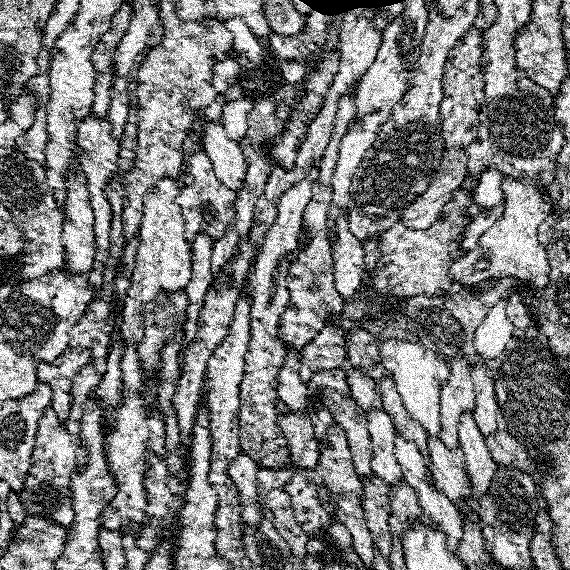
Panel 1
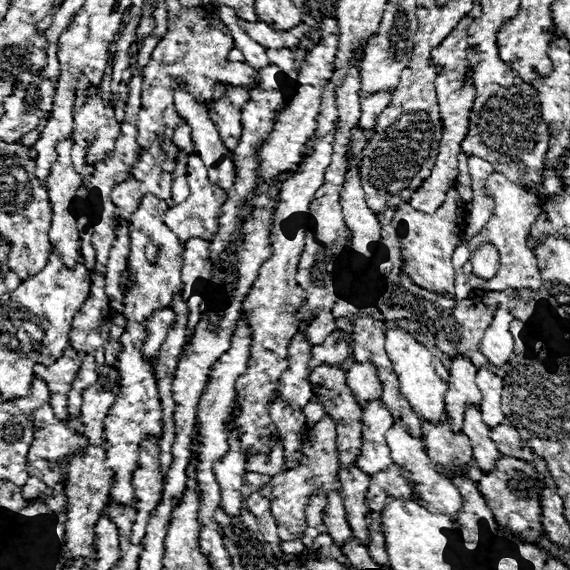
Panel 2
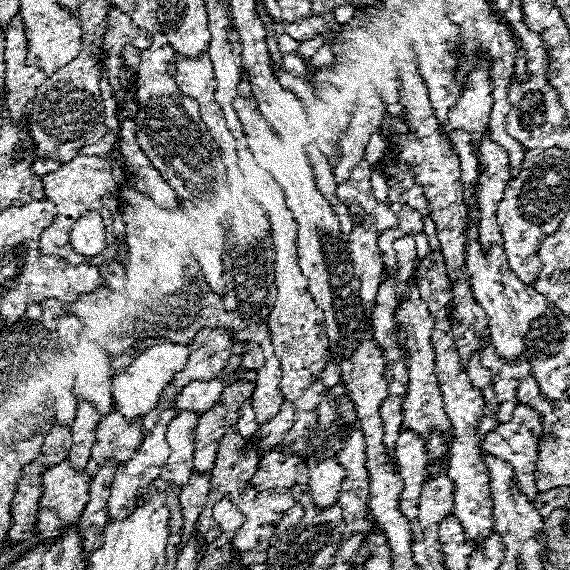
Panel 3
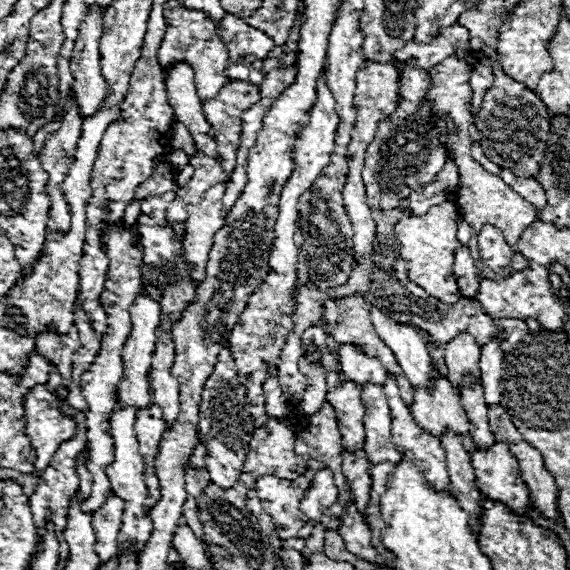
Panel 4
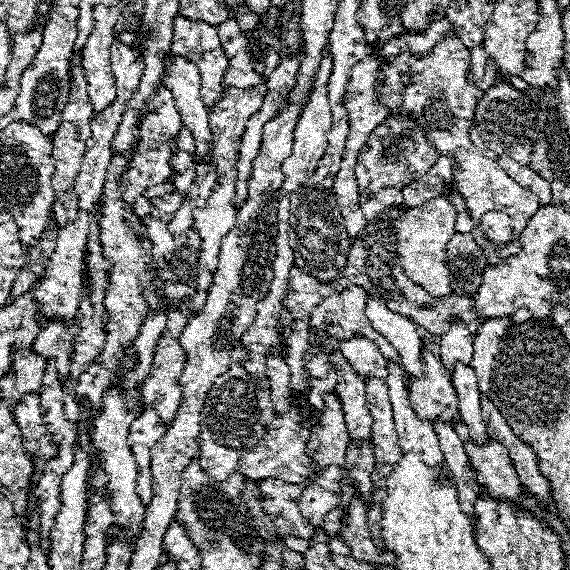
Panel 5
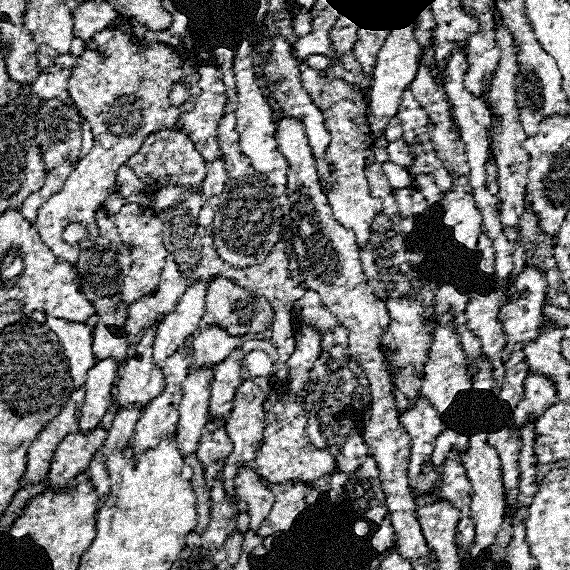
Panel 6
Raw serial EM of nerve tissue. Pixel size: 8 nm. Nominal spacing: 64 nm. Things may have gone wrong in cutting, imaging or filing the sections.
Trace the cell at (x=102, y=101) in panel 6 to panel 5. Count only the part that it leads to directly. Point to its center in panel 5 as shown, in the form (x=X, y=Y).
(x=440, y=98)

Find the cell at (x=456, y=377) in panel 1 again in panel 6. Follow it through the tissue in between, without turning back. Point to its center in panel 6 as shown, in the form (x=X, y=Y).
(x=102, y=267)

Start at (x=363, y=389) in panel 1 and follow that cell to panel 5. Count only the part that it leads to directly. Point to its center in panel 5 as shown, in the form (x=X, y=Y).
(x=364, y=356)

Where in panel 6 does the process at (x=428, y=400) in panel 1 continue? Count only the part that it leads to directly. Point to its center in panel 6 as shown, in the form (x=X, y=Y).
(x=172, y=331)

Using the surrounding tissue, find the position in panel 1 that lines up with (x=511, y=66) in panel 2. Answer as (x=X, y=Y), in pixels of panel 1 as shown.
(x=522, y=67)

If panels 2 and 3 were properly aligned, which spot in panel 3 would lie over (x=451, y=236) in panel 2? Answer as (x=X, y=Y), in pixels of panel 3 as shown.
(x=133, y=227)

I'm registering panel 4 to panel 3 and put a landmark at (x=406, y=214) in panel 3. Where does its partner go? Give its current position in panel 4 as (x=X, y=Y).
(x=153, y=204)

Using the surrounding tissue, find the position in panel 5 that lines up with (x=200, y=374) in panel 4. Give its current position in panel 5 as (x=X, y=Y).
(x=206, y=384)

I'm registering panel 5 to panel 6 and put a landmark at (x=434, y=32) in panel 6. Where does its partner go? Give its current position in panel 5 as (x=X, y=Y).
(x=144, y=41)

